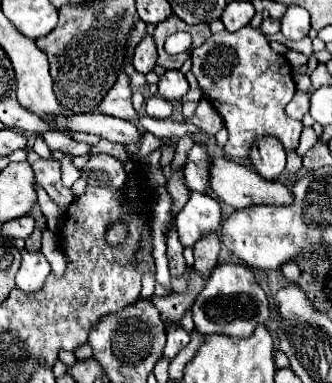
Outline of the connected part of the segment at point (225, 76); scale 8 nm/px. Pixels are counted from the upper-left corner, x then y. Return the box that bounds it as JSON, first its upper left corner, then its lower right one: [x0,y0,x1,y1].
[190,25,308,159]

